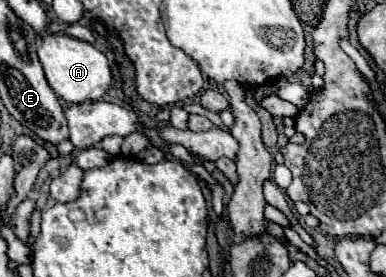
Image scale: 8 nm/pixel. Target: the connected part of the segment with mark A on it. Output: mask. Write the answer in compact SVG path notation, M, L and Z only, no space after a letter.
M44 34L38 46L38 58L42 62L50 88L54 90L56 96L60 96L68 104L98 100L112 84L112 70L108 66L106 56L84 40L64 34Z

